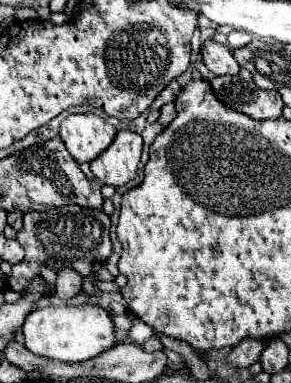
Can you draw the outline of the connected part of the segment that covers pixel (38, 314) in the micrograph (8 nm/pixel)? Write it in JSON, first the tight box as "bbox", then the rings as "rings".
{"bbox":[24,305,114,363],"rings":[[[60,305],[60,307],[38,307],[34,309],[24,325],[26,349],[38,357],[60,361],[60,363],[82,363],[98,357],[102,351],[114,345],[114,327],[106,309],[98,305]]]}

